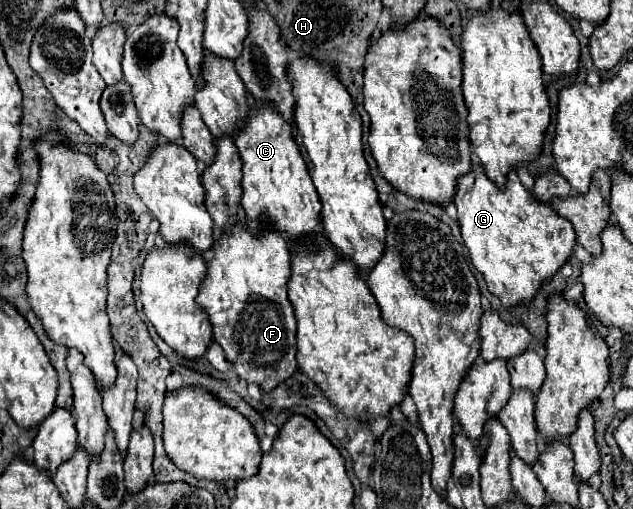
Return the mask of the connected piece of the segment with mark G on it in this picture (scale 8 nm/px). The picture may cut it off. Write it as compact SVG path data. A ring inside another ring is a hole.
M473 163L471 171L457 179L453 201L457 205L461 237L469 249L471 263L483 273L489 291L499 295L505 307L529 301L541 283L551 277L573 251L573 225L557 217L551 205L531 197L515 171L509 171L505 187L497 187L497 183L485 175L481 163Z

